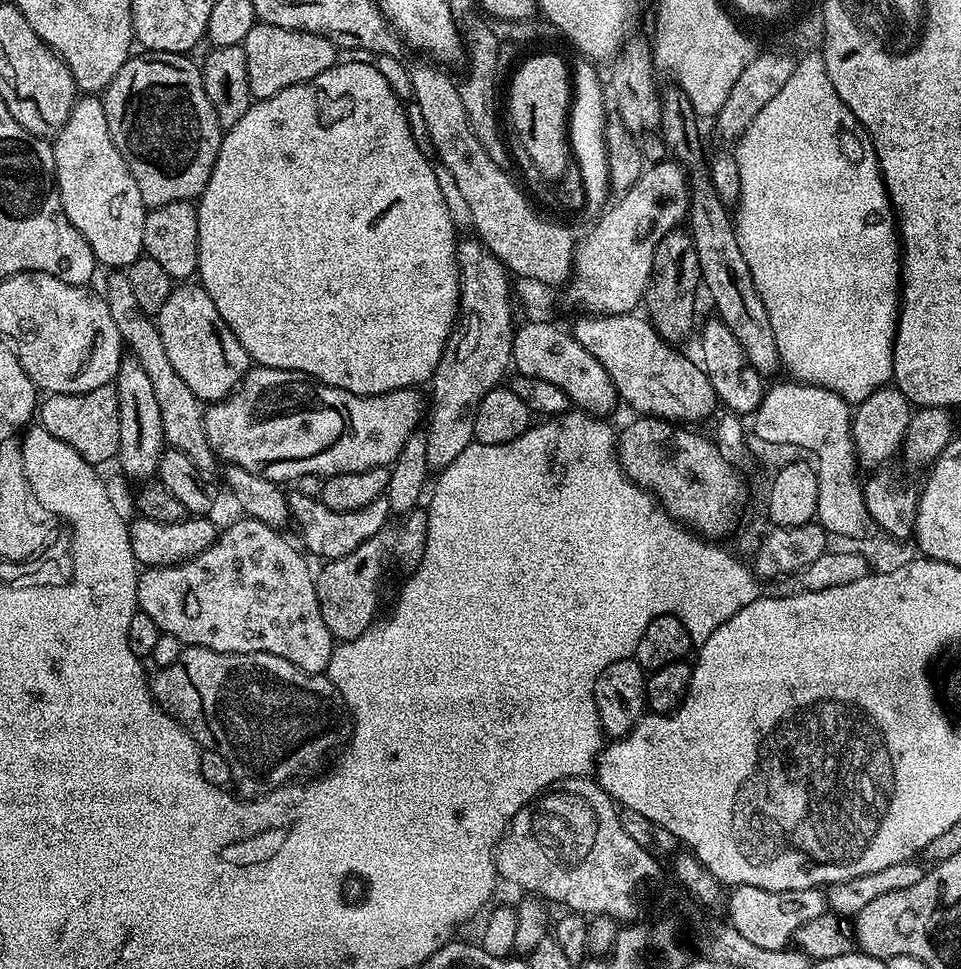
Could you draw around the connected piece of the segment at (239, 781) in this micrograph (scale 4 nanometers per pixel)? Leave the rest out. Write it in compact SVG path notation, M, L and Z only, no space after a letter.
M191 646L181 647L178 654L178 662L170 662L170 666L153 671L150 676L150 687L152 689L152 698L160 705L164 711L168 712L181 724L187 732L194 737L197 742L203 741L204 731L208 731L208 736L213 740L215 751L221 752L230 766L232 775L231 783L236 784L235 791L244 798L255 798L258 796L267 796L275 788L285 787L295 778L299 772L304 772L307 768L312 768L328 751L332 748L332 740L340 736L340 732L334 725L328 721L328 707L332 704L332 696L337 695L336 687L332 685L327 675L314 672L304 672L298 666L286 662L286 658L266 654L265 652L215 652L209 648L194 648Z

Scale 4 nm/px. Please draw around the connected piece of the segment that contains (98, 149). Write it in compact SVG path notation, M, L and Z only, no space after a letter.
M84 94L77 99L70 110L70 118L66 118L66 126L62 126L62 130L54 137L52 153L56 163L56 185L66 218L70 218L86 242L90 242L90 250L94 250L94 258L101 265L109 264L112 270L127 269L128 265L141 257L144 250L142 226L146 209L138 190L138 182L134 182L134 174L130 174L118 146L114 146L110 138L104 101L99 95Z

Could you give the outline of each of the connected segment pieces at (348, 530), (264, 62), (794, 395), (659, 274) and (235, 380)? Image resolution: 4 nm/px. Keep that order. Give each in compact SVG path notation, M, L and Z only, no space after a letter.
M293 491L288 496L288 510L294 524L296 520L297 526L300 527L300 536L305 544L303 547L309 553L312 551L314 555L321 556L321 561L324 562L342 558L350 554L350 550L362 546L366 538L374 538L374 534L378 534L385 528L387 520L384 519L390 516L387 495L379 496L377 500L370 502L370 506L362 506L362 510L335 512L320 499L306 498L306 494Z
M259 22L246 34L242 47L248 63L253 101L265 100L290 86L306 82L322 74L322 70L332 67L338 60L337 45L325 36Z
M804 381L778 382L765 391L759 409L753 415L754 432L761 443L794 445L797 449L814 452L814 471L818 478L818 506L816 507L817 523L829 535L857 540L871 527L869 512L865 508L863 489L860 477L856 474L858 461L851 440L851 407L838 393L820 388Z
M682 228L672 229L655 247L654 262L651 263L651 274L642 301L653 328L668 343L678 344L689 332L694 322L695 290L699 289L701 282L691 235Z
M184 282L173 287L154 319L174 370L178 370L182 382L194 390L201 402L223 400L248 373L250 357L247 350L238 342L234 330L226 326L222 314L218 314L218 306L214 306L210 294L199 283Z

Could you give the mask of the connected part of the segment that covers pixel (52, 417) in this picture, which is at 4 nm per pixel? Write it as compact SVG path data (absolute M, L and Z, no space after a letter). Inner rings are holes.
M112 384L98 390L79 392L78 394L49 395L48 401L38 408L38 420L54 438L66 442L80 456L93 461L115 457L120 450L120 423L118 422L118 398ZM96 459L96 460L95 460Z

